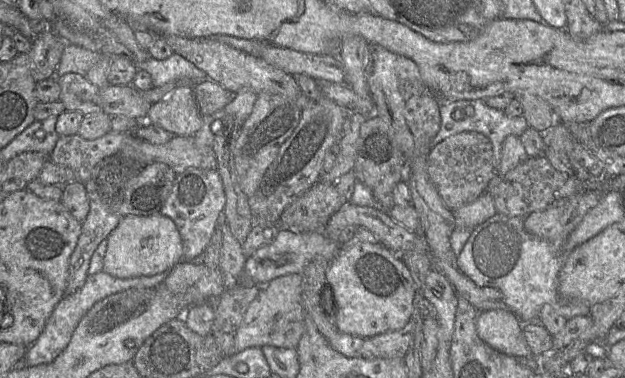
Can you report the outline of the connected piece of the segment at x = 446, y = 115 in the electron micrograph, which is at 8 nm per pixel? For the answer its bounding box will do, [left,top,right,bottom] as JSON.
[431,99,529,171]

